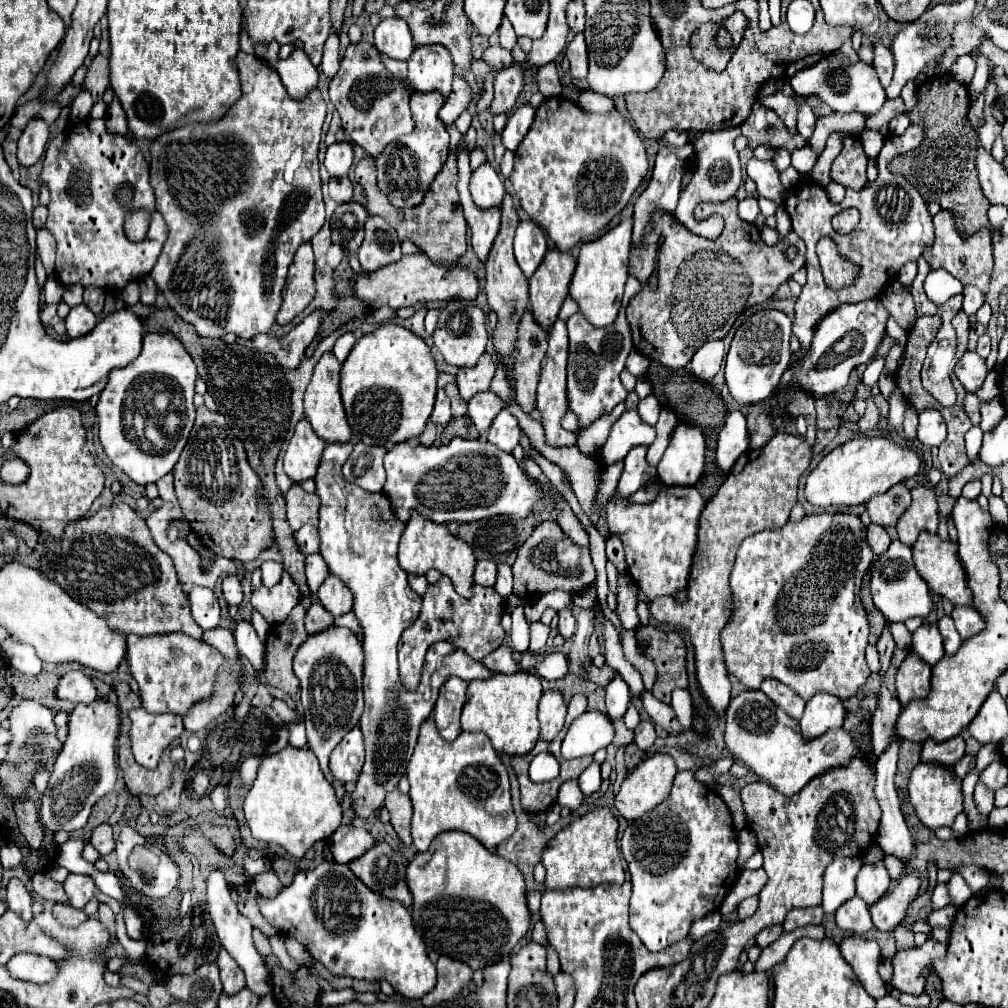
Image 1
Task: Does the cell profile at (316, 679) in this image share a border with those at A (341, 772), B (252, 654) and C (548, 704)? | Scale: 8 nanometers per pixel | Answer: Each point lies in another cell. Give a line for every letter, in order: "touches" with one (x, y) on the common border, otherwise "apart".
A: touches (332, 751)
B: apart
C: apart

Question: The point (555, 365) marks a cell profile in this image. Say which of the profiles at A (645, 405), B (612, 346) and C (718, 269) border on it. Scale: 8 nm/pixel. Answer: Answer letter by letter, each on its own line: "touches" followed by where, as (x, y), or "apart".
A: apart
B: touches (566, 366)
C: apart

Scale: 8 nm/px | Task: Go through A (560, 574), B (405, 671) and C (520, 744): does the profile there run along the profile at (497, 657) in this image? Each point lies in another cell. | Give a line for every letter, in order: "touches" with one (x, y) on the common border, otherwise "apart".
A: apart
B: touches (492, 651)
C: touches (505, 674)

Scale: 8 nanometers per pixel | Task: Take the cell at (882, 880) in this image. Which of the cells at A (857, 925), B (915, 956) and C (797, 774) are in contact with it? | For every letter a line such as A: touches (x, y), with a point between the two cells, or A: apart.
A: touches (863, 900)
B: apart
C: apart

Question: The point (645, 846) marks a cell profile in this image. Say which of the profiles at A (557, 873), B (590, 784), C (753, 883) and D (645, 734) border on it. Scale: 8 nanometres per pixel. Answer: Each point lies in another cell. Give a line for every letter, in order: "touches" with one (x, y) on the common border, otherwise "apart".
A: touches (619, 850)
B: apart
C: touches (728, 891)
D: apart

